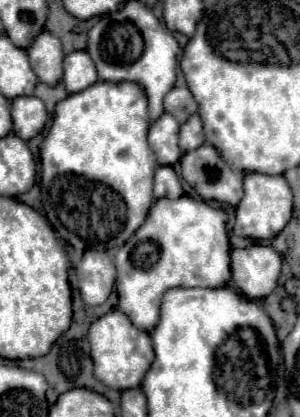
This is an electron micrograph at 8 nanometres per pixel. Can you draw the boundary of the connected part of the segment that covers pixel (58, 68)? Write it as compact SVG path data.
M40 33L40 37L36 37L36 41L32 41L32 45L26 51L32 61L32 71L38 75L42 83L56 85L62 79L64 51L60 39L54 33Z

